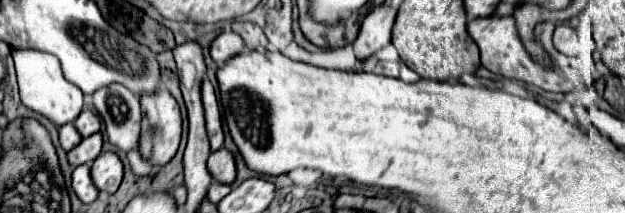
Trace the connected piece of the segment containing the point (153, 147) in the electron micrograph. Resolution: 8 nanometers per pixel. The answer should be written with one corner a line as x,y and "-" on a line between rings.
159,89
155,95
141,97
143,109
143,135
139,153
155,167
163,167
173,159
181,141
181,111
177,101
167,89

